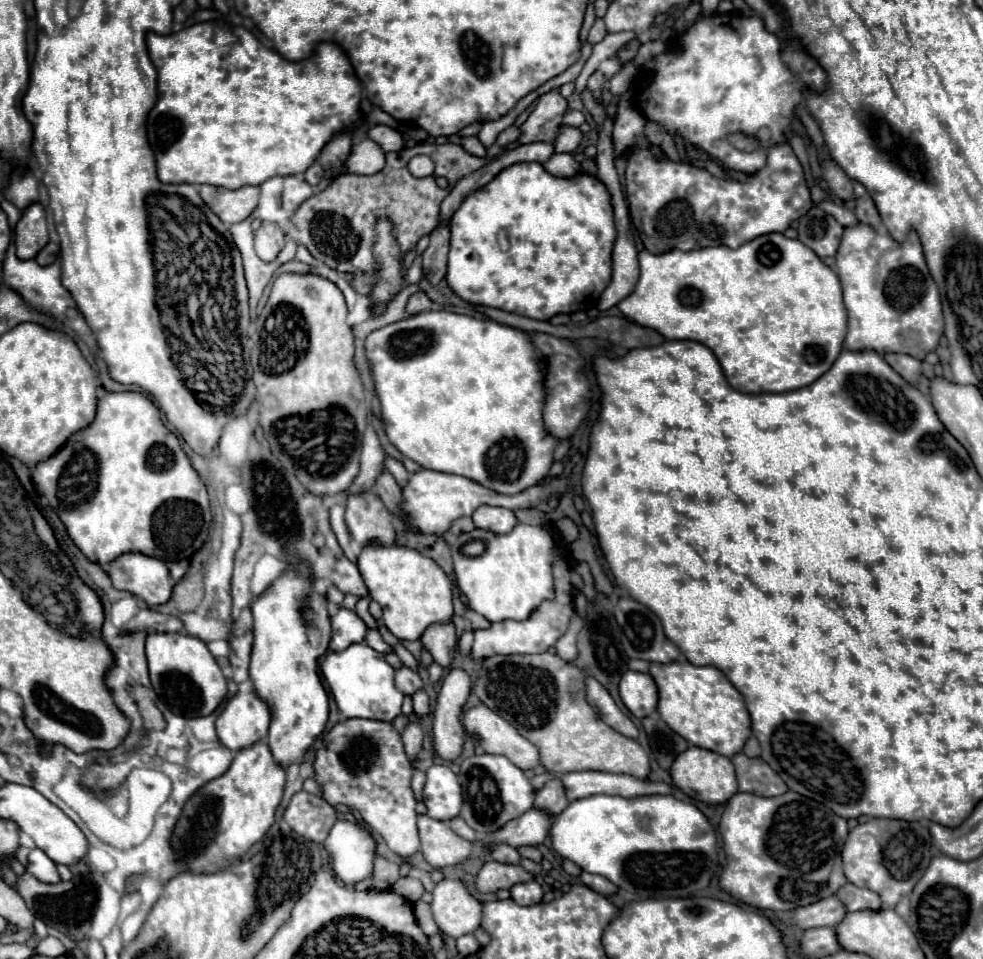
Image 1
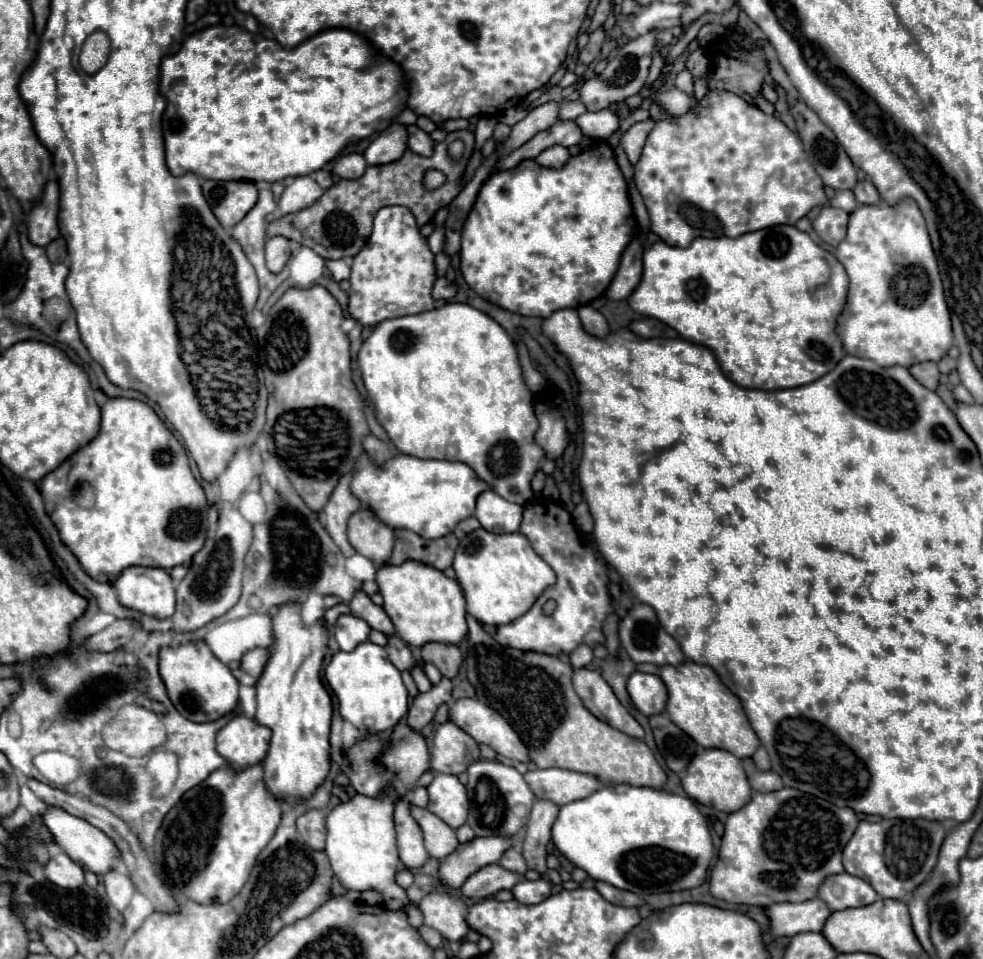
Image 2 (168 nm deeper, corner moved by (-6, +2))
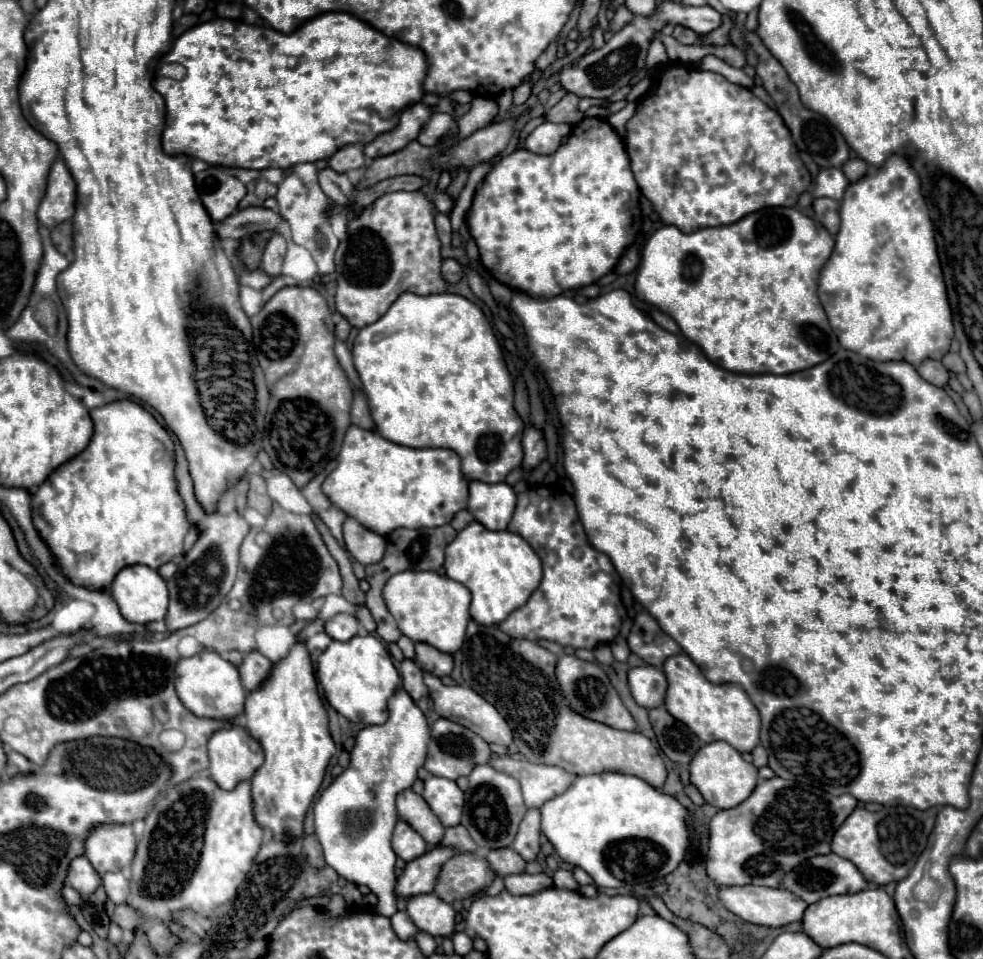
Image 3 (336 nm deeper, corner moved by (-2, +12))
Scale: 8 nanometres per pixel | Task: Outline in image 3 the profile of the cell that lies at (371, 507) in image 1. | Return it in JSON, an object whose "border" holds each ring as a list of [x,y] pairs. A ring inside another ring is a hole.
{"border":[[[345,519],[343,523],[343,535],[345,535],[345,547],[351,553],[353,559],[357,559],[361,565],[379,563],[385,553],[385,537],[365,529],[355,519]]]}

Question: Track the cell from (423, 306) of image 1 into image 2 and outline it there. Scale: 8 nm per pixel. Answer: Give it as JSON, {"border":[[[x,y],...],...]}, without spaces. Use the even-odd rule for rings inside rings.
{"border":[[[437,279],[433,285],[433,291],[431,291],[431,297],[433,299],[451,299],[455,293],[457,293],[455,285],[447,283],[447,279]]]}

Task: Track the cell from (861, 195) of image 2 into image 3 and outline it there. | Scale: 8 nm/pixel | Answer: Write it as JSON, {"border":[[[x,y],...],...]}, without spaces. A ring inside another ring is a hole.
{"border":[[[849,159],[847,163],[843,163],[843,173],[847,175],[847,179],[853,183],[855,179],[861,179],[863,175],[867,175],[869,165],[863,159]]]}

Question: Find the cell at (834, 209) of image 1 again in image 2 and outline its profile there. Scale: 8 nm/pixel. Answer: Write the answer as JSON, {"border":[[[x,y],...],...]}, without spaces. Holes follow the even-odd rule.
{"border":[[[707,93],[697,113],[675,117],[675,123],[655,123],[635,165],[635,183],[643,195],[651,231],[673,247],[687,247],[695,237],[739,237],[775,225],[795,225],[813,207],[829,203],[801,139],[777,117],[765,115],[733,93]]]}

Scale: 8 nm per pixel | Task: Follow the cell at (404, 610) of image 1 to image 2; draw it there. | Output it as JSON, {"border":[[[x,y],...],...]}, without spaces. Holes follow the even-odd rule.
{"border":[[[407,559],[401,565],[383,563],[377,567],[377,585],[385,601],[383,609],[405,643],[423,647],[427,641],[459,643],[465,637],[465,597],[457,581],[449,579],[443,571],[415,559]]]}

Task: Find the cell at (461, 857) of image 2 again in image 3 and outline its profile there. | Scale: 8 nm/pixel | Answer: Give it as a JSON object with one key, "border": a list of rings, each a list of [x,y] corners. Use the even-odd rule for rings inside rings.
{"border":[[[439,845],[433,851],[427,851],[423,857],[409,861],[403,869],[403,875],[397,877],[395,895],[397,897],[415,897],[421,893],[433,893],[439,867],[455,853],[457,853],[455,849]]]}

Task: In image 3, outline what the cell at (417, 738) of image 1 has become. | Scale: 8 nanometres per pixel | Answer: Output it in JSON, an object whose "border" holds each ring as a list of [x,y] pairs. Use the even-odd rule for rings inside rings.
{"border":[[[403,659],[401,667],[399,667],[401,679],[403,679],[403,689],[415,699],[419,701],[423,695],[427,695],[427,687],[423,683],[423,671],[421,667],[413,661],[413,659]]]}

